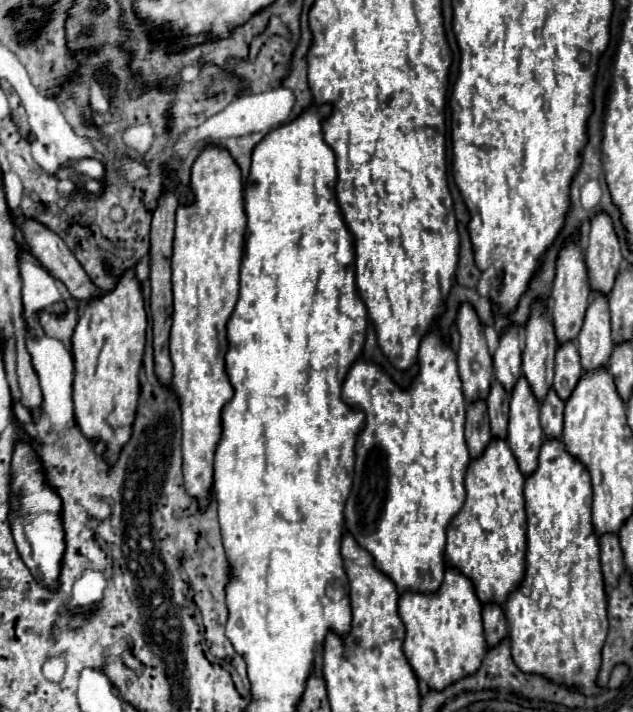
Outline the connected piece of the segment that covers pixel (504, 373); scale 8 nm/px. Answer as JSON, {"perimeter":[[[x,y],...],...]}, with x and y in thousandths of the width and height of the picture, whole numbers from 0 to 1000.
{"perimeter":[[[803,461],[796,466],[796,472],[790,475],[787,492],[780,497],[780,525],[799,551],[809,551],[818,531],[825,528],[821,480],[818,480],[818,463],[815,461]]]}

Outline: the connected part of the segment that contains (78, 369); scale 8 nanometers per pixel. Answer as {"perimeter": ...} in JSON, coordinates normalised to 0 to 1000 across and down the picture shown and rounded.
{"perimeter":[[[202,379],[180,410],[130,427],[133,441],[114,472],[117,492],[117,584],[126,607],[145,621],[164,624],[171,654],[209,612],[218,567],[218,522],[231,478],[231,438],[212,379]]]}

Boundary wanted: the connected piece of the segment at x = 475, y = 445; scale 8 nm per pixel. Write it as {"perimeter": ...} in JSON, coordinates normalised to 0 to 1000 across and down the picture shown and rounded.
{"perimeter":[[[755,562],[739,567],[736,576],[736,626],[742,635],[742,643],[752,643],[765,626],[777,618],[774,610],[774,593],[771,593],[771,579],[768,579],[768,565]]]}

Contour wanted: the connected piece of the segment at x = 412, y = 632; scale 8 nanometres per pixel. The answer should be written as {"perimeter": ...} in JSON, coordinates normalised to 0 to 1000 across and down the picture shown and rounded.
{"perimeter":[[[705,801],[701,817],[686,834],[641,831],[632,837],[629,860],[641,882],[638,921],[654,947],[673,958],[679,969],[701,969],[720,952],[749,947],[768,919],[761,885],[761,848],[752,840],[746,817],[720,801]]]}

